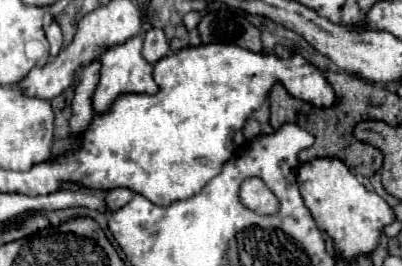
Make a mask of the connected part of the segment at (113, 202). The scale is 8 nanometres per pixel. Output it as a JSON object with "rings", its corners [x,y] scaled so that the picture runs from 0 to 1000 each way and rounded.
{"rings":[[[281,707],[281,714],[271,714],[271,729],[266,729],[266,744],[261,744],[261,759],[266,759],[266,774],[271,774],[271,797],[296,789],[296,782],[311,774],[331,737],[336,737],[336,722],[321,714],[321,707]]]}

